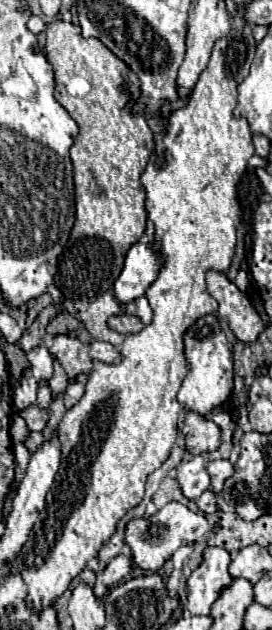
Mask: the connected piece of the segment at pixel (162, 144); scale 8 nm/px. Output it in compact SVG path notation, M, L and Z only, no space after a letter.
M246 26L244 32L232 32L218 40L212 48L206 70L200 74L192 90L188 106L176 110L170 116L168 132L164 136L154 136L156 148L140 176L140 182L146 190L148 218L156 226L154 248L166 256L156 282L146 292L146 298L154 310L154 320L148 328L126 336L120 364L94 362L84 396L62 418L62 466L58 470L54 488L46 498L46 518L40 522L40 528L30 532L16 558L18 572L28 586L26 606L34 614L40 614L44 608L52 606L68 590L74 576L86 568L88 558L98 556L102 544L114 534L116 522L132 506L142 502L148 474L168 458L176 442L180 404L174 400L174 396L182 384L182 376L186 376L182 336L186 328L194 324L194 320L216 312L218 304L214 304L214 298L206 292L206 272L226 272L234 256L236 222L240 218L236 186L246 170L248 158L254 154L248 122L244 118L236 118L234 108L238 84L248 76L254 54L256 42L252 38L250 26Z

